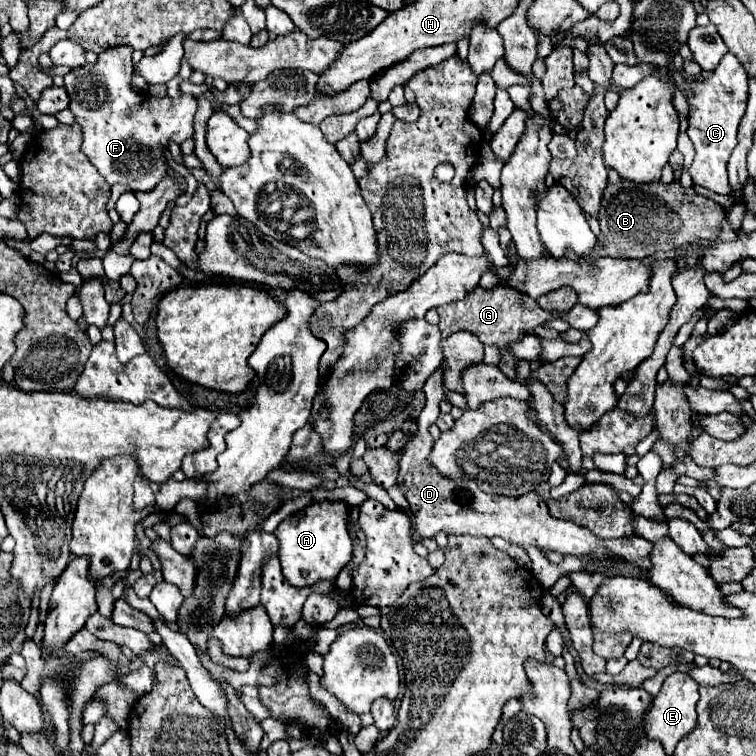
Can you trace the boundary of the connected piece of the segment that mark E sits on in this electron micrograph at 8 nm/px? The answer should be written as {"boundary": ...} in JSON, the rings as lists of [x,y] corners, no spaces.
{"boundary":[[[673,672],[671,676],[665,678],[661,692],[655,696],[653,706],[645,714],[645,730],[647,730],[649,738],[661,740],[667,754],[673,754],[677,742],[697,726],[697,710],[695,710],[697,700],[699,700],[697,688],[699,688],[699,684],[689,674]]]}

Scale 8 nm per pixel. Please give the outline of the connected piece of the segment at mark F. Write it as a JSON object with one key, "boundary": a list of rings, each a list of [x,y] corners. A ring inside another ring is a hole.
{"boundary":[[[113,46],[99,54],[97,64],[87,64],[83,68],[75,68],[71,74],[65,76],[65,88],[71,96],[69,110],[75,114],[77,124],[83,126],[83,144],[81,150],[91,160],[91,164],[105,176],[105,180],[113,184],[125,184],[131,190],[153,190],[167,168],[163,164],[161,148],[167,146],[167,140],[175,140],[181,144],[183,140],[193,136],[193,116],[197,112],[197,100],[193,96],[181,96],[177,100],[171,98],[153,98],[147,92],[133,92],[131,90],[131,76],[133,76],[133,62],[131,62],[133,48],[131,46]]]}

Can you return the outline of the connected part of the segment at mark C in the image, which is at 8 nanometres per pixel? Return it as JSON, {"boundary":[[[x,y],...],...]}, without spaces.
{"boundary":[[[727,54],[709,78],[691,84],[695,96],[689,102],[691,112],[689,112],[687,134],[695,144],[695,160],[689,172],[695,184],[705,186],[717,194],[729,194],[727,160],[729,160],[729,150],[737,146],[737,128],[745,114],[745,102],[749,96],[747,82],[749,76],[745,68],[739,64],[739,60],[733,54]]]}

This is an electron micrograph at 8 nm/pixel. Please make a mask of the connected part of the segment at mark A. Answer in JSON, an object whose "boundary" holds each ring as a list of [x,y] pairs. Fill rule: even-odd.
{"boundary":[[[313,502],[307,508],[285,518],[275,536],[279,540],[279,560],[283,574],[291,586],[305,588],[321,580],[333,582],[341,568],[351,560],[351,538],[347,534],[347,504],[343,502]]]}

